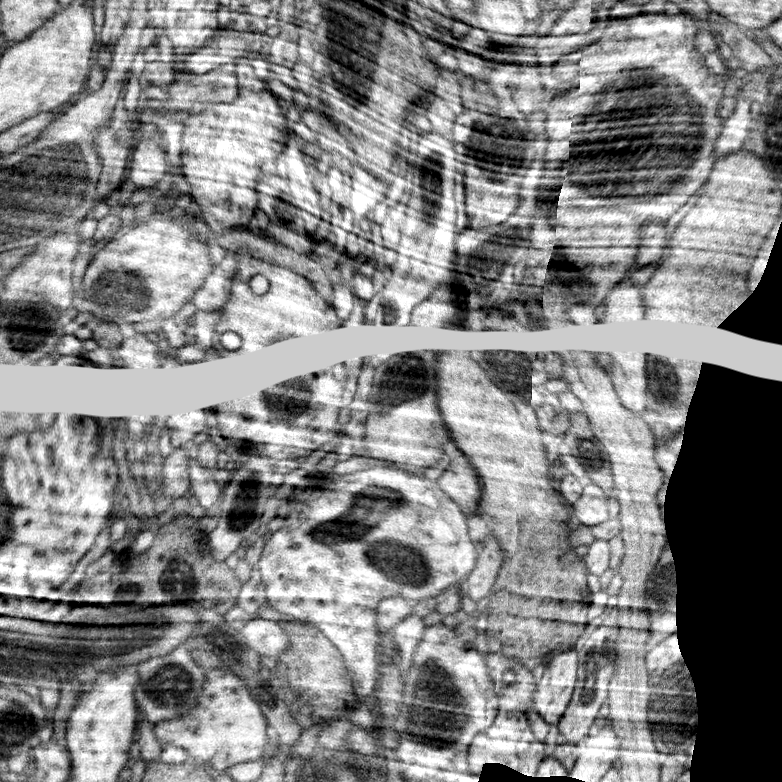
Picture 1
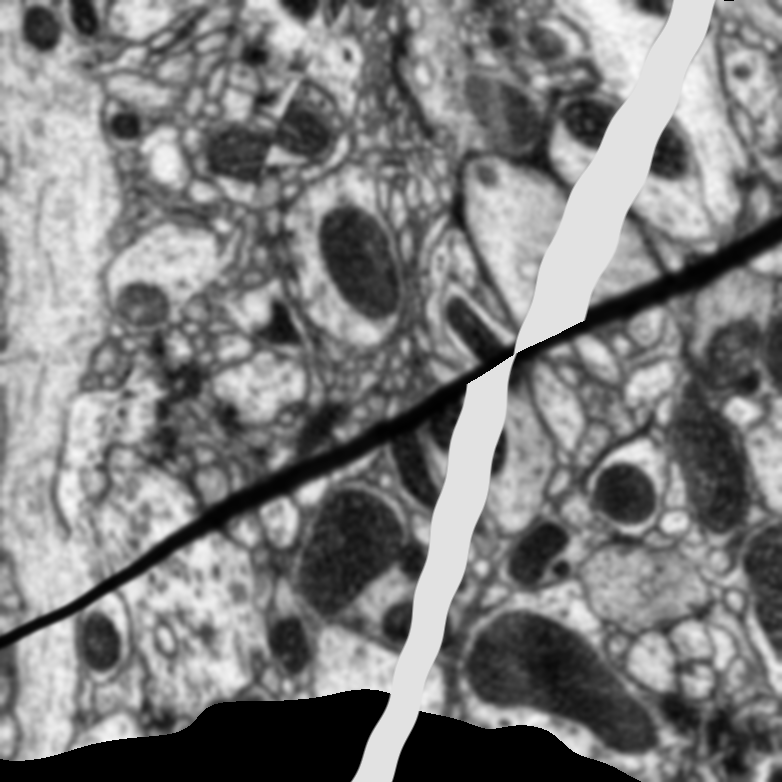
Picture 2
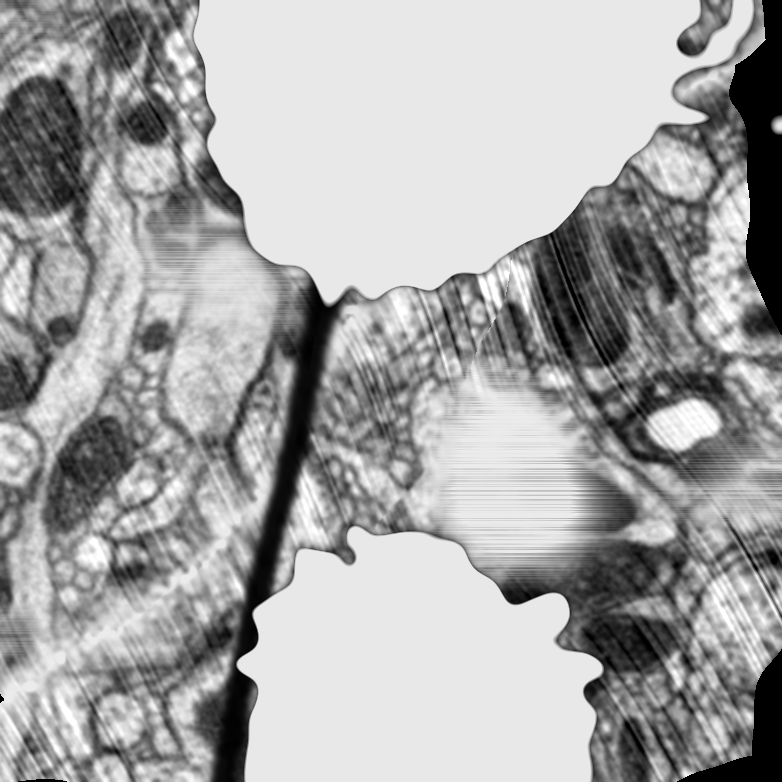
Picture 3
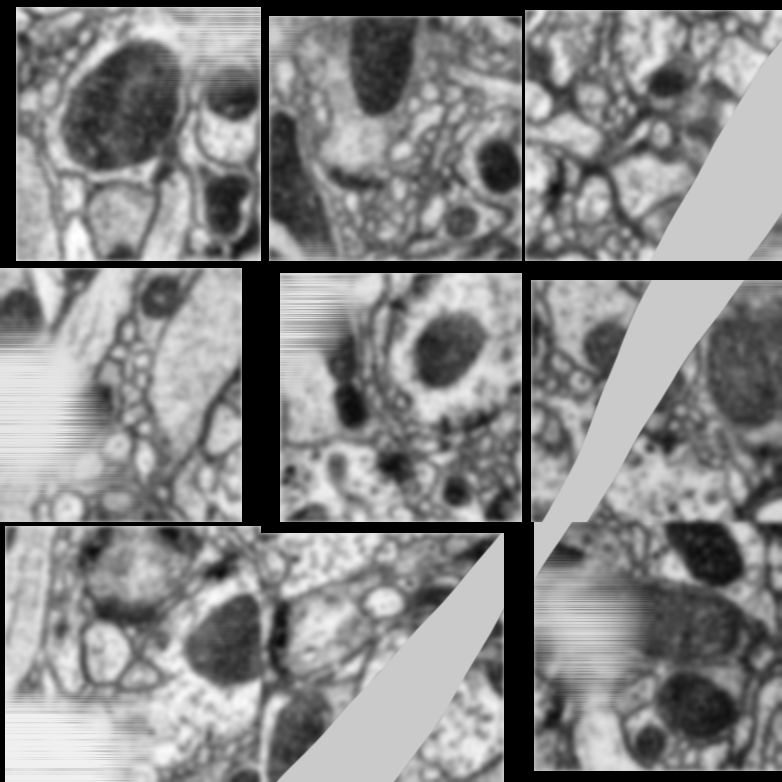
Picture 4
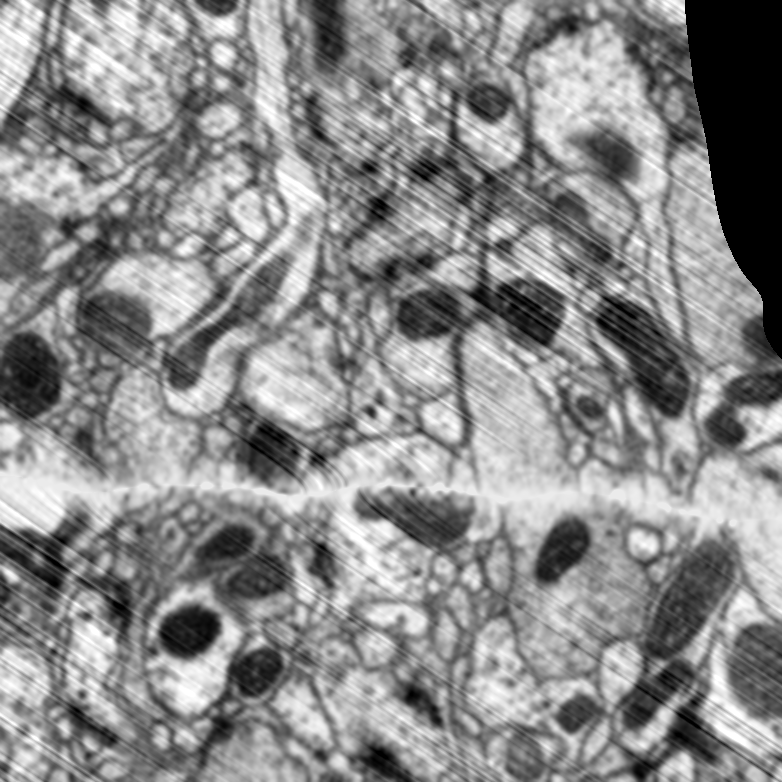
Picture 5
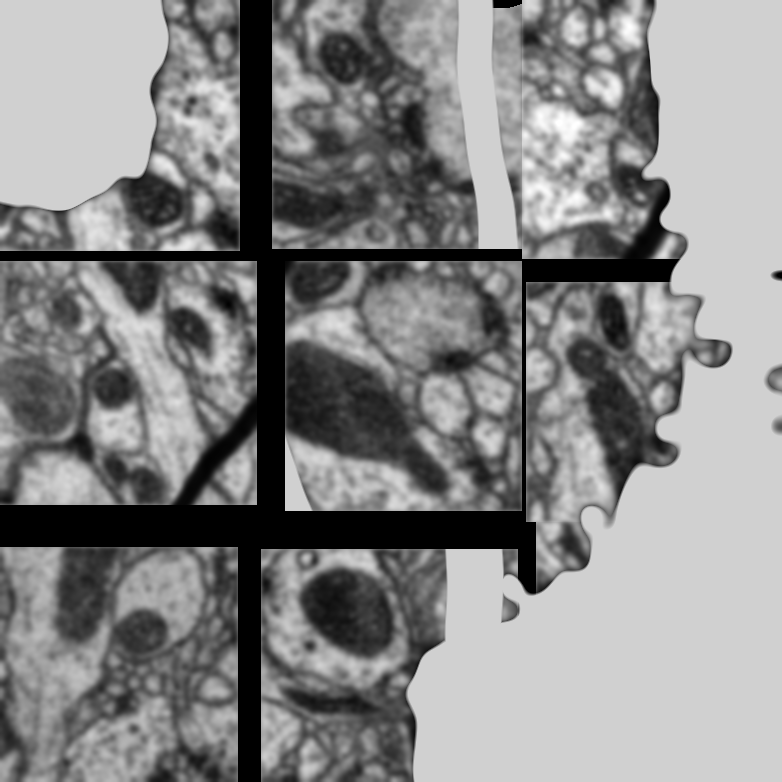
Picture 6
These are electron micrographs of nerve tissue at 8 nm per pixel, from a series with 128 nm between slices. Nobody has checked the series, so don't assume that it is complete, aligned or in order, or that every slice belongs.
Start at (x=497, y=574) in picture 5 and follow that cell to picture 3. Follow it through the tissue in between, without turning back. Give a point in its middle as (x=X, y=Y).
(x=213, y=498)

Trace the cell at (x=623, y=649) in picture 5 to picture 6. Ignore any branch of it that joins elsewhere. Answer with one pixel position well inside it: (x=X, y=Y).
(x=445, y=405)

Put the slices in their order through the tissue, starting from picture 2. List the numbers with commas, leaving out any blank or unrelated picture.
2, 6, 3, 4, 1, 5

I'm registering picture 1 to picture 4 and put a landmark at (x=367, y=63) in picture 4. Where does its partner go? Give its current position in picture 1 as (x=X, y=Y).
(x=367, y=57)

